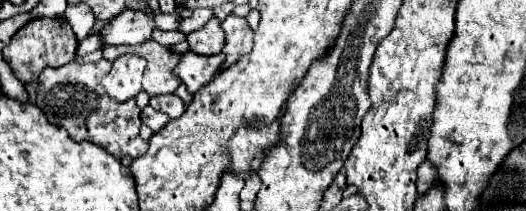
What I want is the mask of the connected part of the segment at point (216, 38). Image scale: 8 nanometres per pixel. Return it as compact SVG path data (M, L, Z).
M211 18L203 28L187 34L187 42L189 42L189 50L201 56L211 56L211 54L219 54L223 44L225 44L225 34L221 32L219 20Z

